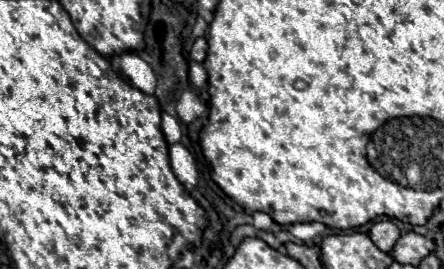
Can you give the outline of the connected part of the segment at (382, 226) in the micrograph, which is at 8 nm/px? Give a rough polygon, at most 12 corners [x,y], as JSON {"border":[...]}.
{"border":[[378,221],[368,231],[372,243],[390,253],[400,237],[392,221]]}

